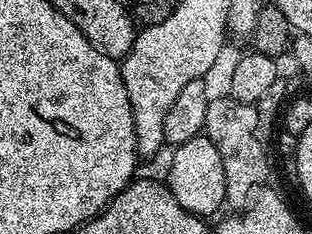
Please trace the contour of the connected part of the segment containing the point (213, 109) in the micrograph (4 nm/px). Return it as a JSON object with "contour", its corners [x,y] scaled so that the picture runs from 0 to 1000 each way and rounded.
{"contour":[[[734,406],[689,410],[667,440],[654,577],[686,615],[692,645],[705,645],[705,679],[718,697],[724,876],[750,902],[772,902],[804,872],[865,739],[865,688],[853,675],[853,637],[840,624],[827,551],[833,521],[817,453],[753,432]]]}

